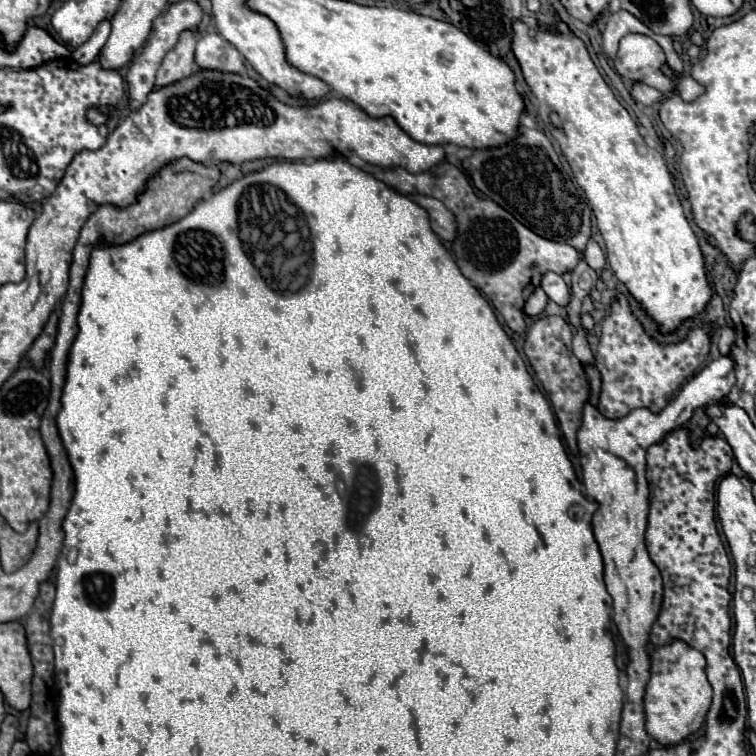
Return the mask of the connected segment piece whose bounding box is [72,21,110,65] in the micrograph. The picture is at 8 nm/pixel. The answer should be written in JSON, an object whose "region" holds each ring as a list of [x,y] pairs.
{"region":[[[102,21],[102,23],[94,29],[92,37],[90,37],[84,45],[80,45],[78,49],[72,51],[72,59],[74,59],[78,65],[88,65],[88,63],[92,63],[92,61],[96,59],[96,55],[100,53],[100,49],[104,47],[108,35],[110,35],[110,21]]]}

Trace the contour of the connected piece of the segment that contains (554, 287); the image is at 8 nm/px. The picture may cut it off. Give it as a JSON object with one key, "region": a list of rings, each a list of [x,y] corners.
{"region":[[[550,271],[544,273],[542,289],[546,291],[548,299],[552,299],[554,303],[558,303],[562,307],[566,307],[570,303],[570,289],[568,289],[568,285],[564,283],[564,279],[560,275],[550,273]]]}

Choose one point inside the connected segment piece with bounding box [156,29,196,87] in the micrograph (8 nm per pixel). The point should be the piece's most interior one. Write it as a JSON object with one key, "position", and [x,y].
{"position":[177,64]}

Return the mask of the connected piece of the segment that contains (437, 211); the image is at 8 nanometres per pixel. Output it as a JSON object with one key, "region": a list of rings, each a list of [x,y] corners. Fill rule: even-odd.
{"region":[[[412,195],[412,199],[428,211],[432,229],[440,239],[444,241],[456,239],[456,219],[452,217],[452,213],[448,213],[448,209],[444,209],[442,201],[434,197],[424,197],[424,195]]]}

